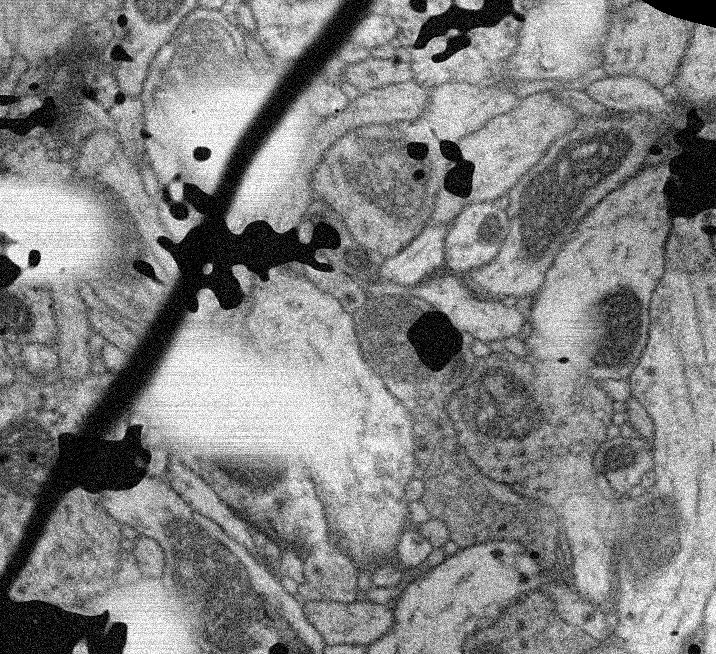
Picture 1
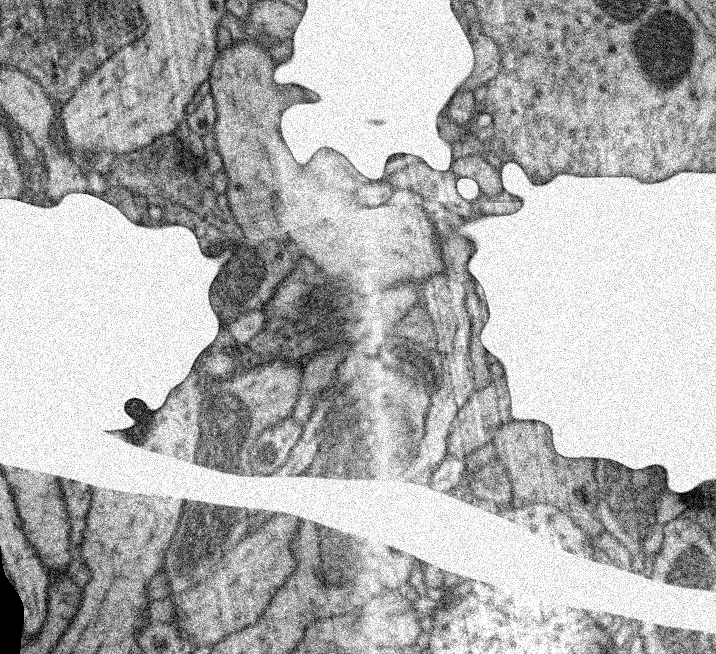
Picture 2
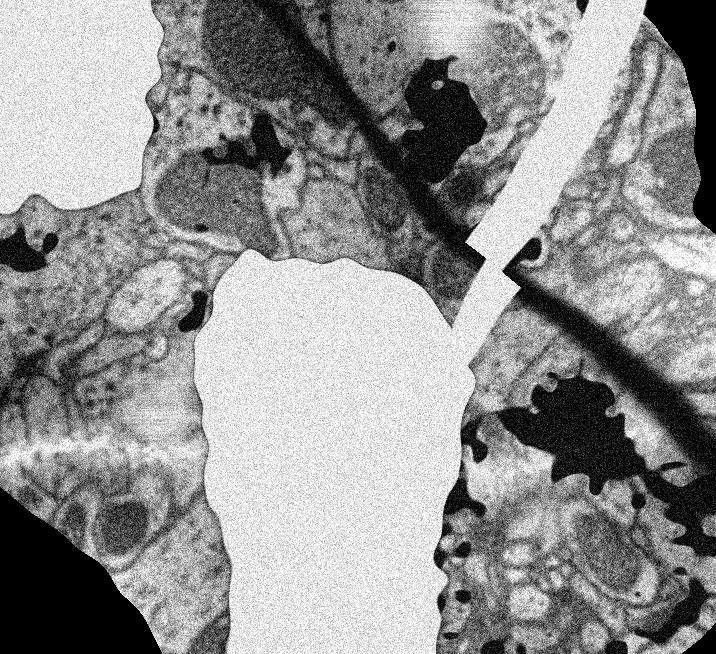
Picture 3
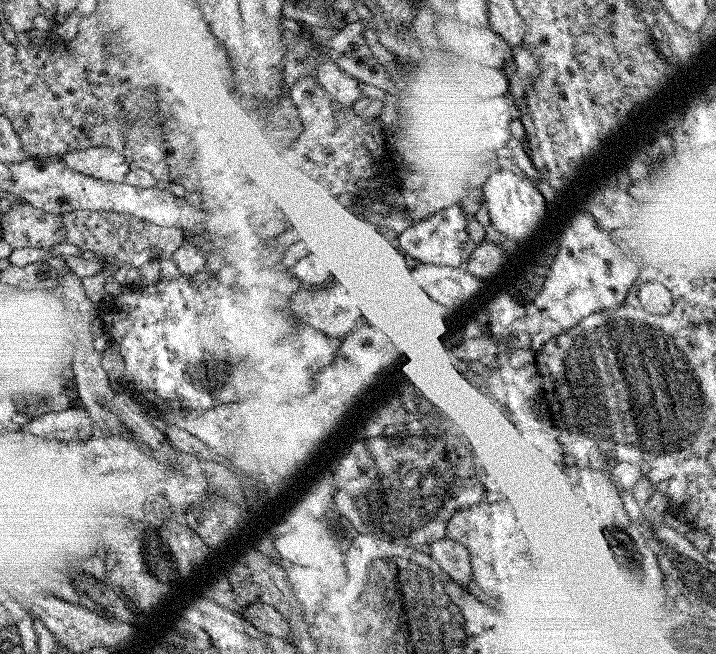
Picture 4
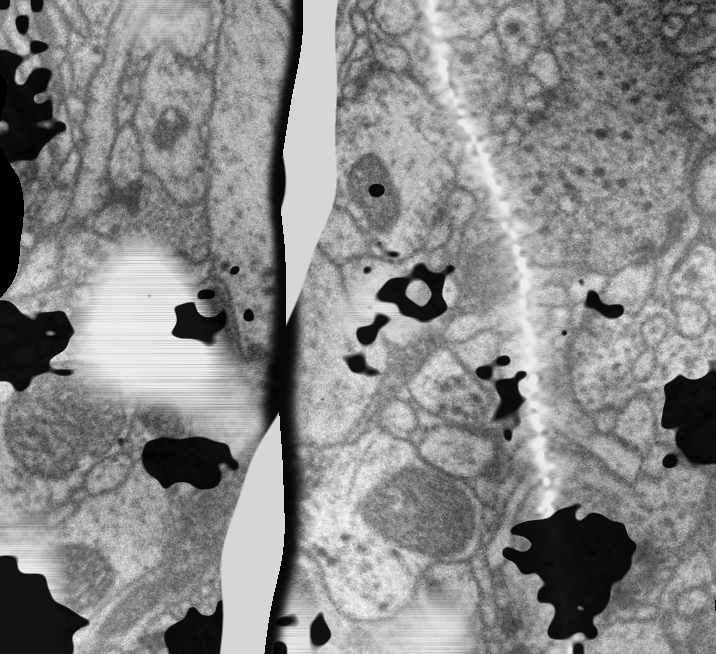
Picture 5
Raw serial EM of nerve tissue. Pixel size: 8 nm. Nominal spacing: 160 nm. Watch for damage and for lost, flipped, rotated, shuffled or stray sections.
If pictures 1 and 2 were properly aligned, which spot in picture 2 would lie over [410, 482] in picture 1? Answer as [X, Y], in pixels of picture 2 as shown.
[234, 178]

